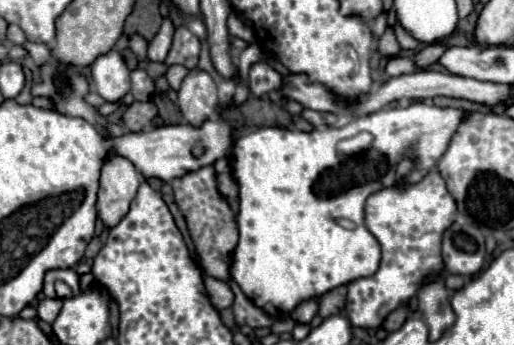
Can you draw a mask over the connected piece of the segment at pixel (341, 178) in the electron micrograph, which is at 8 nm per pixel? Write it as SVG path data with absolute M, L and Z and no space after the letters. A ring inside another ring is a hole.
M411 103L403 109L381 109L353 119L347 127L313 129L309 133L285 127L259 127L241 135L233 145L231 173L239 187L239 211L235 215L239 227L239 243L231 253L231 279L237 281L241 291L271 319L287 319L293 309L309 299L319 299L339 285L369 277L377 271L381 249L379 241L363 223L365 199L377 191L397 185L415 185L425 173L435 167L445 153L451 135L455 133L463 111L441 109L425 103ZM361 131L373 135L367 151L357 155L339 155L337 143ZM409 157L413 169L407 177L397 175L397 165Z

